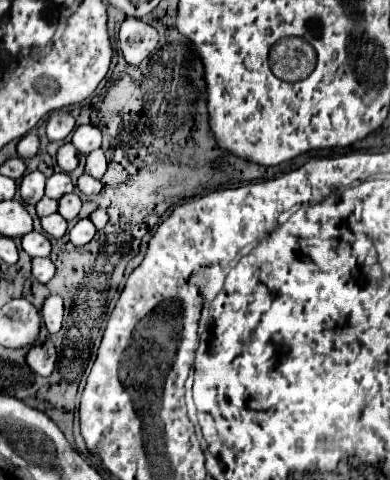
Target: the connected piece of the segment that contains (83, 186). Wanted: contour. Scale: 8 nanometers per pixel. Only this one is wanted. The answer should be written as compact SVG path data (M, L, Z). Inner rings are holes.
M82 174L78 178L78 190L82 194L86 194L86 196L92 196L92 194L98 194L102 190L102 184L100 184L100 180L96 180L96 178L88 176L88 174Z

